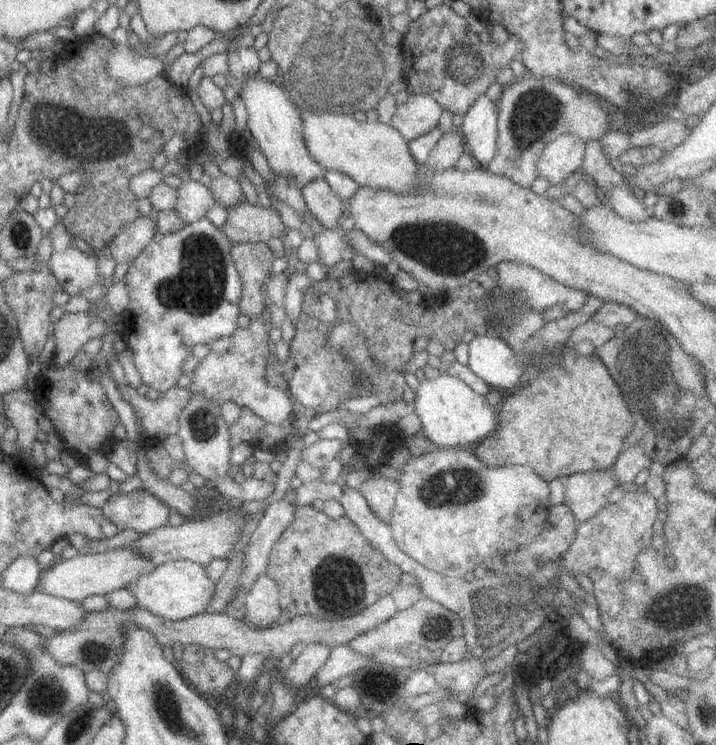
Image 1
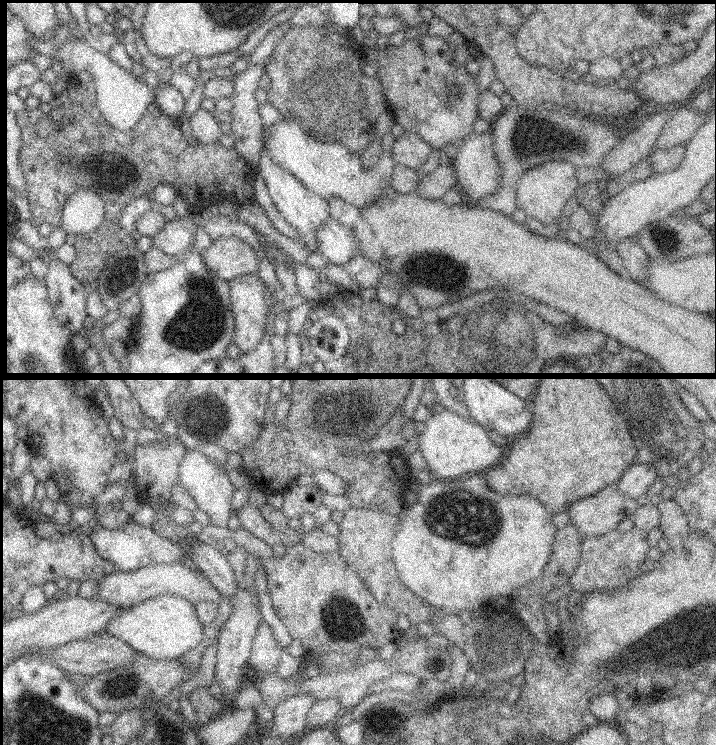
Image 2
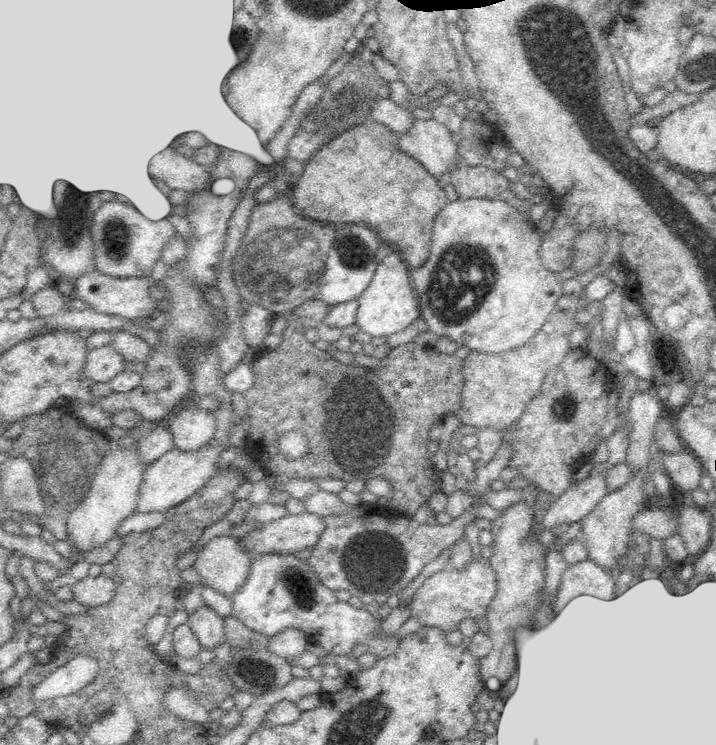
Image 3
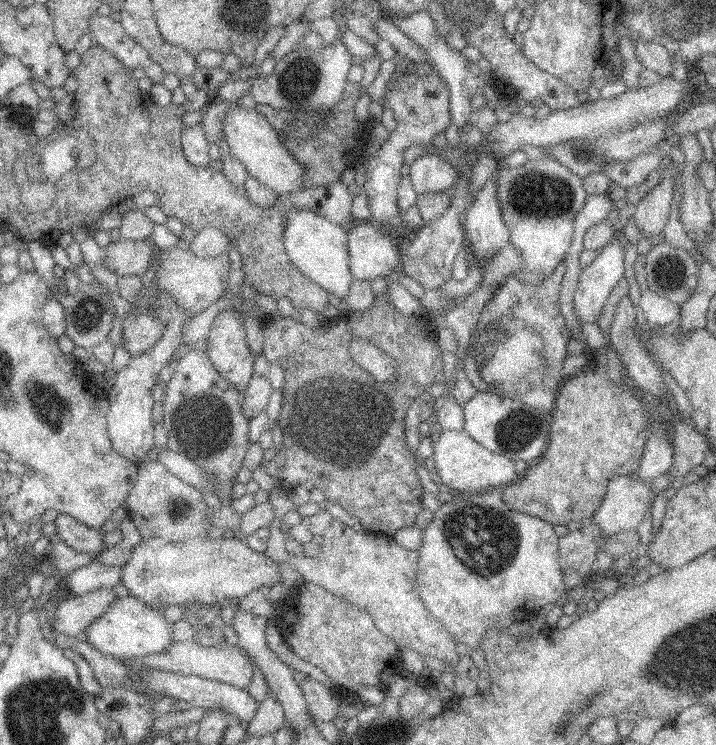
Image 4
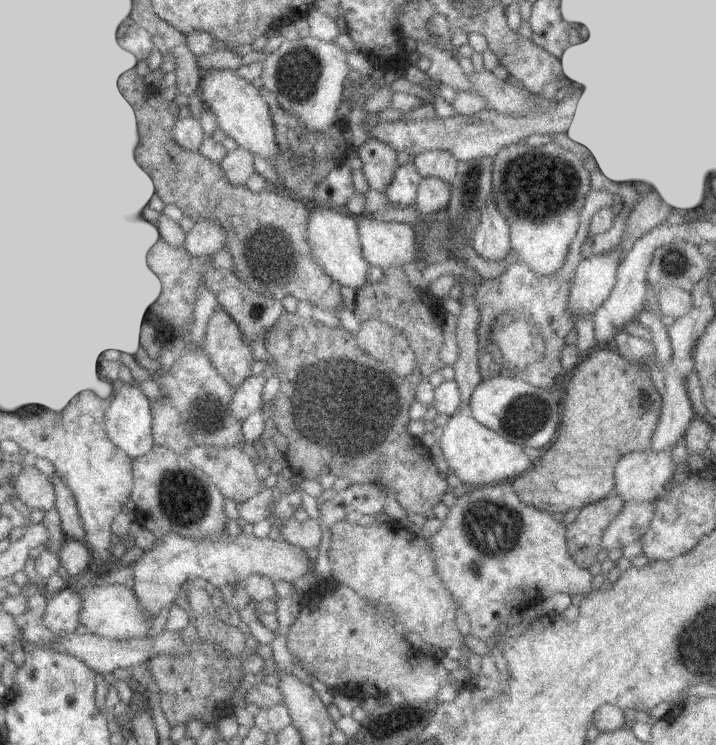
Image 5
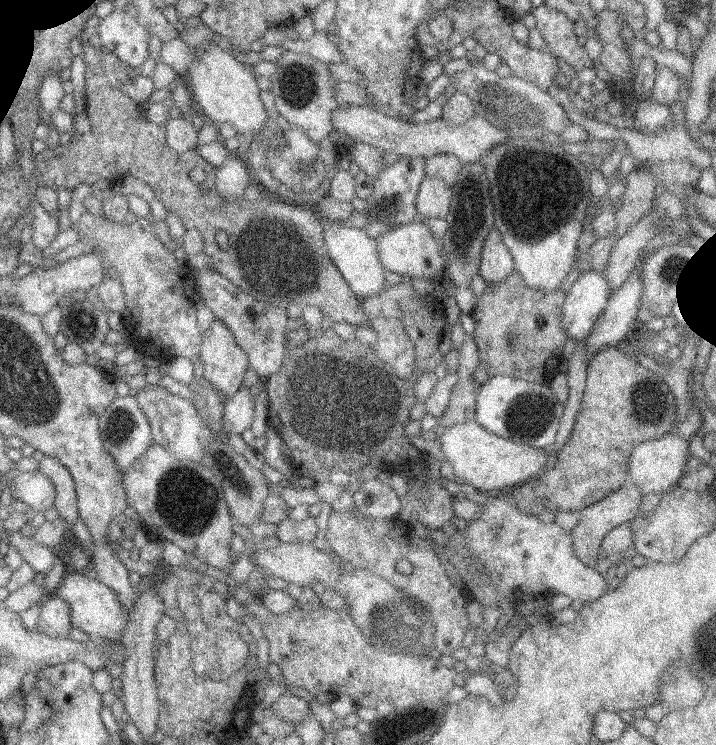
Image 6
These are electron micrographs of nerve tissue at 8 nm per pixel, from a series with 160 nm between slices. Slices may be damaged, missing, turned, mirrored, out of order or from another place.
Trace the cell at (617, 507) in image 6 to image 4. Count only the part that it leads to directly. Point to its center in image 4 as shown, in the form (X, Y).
(577, 550)

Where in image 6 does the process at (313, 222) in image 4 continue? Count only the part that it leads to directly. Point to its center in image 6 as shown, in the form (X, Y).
(354, 255)

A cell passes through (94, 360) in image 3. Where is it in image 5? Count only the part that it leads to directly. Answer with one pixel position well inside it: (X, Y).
(439, 164)

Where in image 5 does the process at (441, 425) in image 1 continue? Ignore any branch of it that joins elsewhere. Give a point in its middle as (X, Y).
(479, 457)

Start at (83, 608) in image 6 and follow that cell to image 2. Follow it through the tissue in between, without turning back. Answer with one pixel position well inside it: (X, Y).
(165, 626)

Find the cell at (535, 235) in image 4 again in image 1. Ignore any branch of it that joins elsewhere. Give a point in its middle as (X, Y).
(561, 157)

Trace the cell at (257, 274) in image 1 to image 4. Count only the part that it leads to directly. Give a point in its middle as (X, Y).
(226, 350)

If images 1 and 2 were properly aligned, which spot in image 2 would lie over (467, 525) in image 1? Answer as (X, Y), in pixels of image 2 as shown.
(463, 555)

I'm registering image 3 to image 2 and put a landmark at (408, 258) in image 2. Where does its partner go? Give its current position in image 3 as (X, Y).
(203, 368)

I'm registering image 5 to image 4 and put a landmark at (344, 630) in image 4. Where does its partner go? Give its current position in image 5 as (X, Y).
(349, 616)

